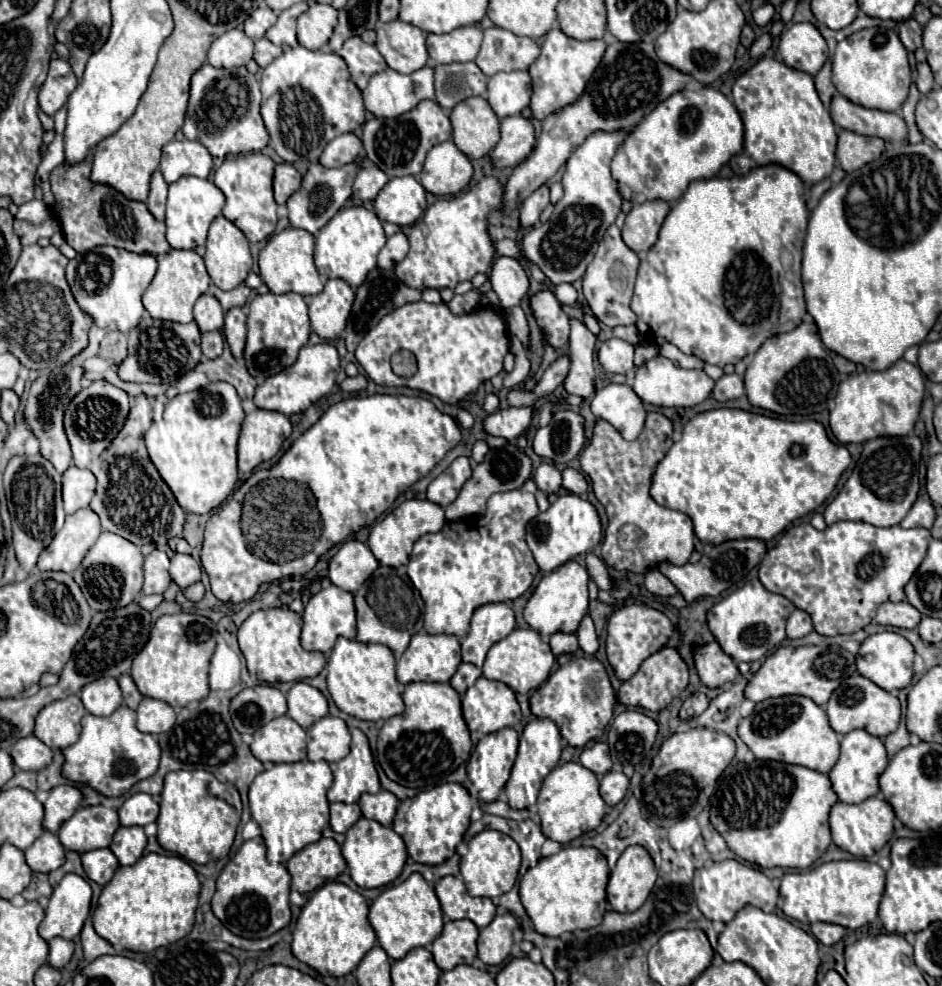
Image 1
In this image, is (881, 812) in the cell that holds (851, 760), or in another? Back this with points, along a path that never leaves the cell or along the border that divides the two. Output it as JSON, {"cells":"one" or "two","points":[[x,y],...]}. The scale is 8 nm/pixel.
{"cells":"two","points":[[838,801],[841,801],[841,803],[857,804],[866,801],[867,799],[869,799],[869,797],[880,795]]}

